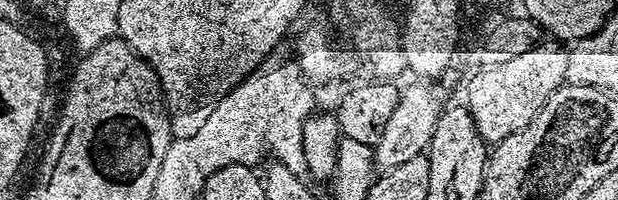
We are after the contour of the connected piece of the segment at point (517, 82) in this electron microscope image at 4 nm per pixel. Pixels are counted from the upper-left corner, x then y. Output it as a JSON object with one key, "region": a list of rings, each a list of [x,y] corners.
{"region":[[[542,42],[536,48],[527,50],[527,54],[511,58],[511,62],[478,67],[478,72],[470,78],[463,103],[475,122],[475,130],[486,145],[498,144],[503,138],[515,134],[515,130],[523,130],[523,126],[527,126],[527,122],[543,110],[547,98],[551,98],[551,94],[555,94],[555,90],[565,83],[569,54],[564,47],[553,44]]]}

